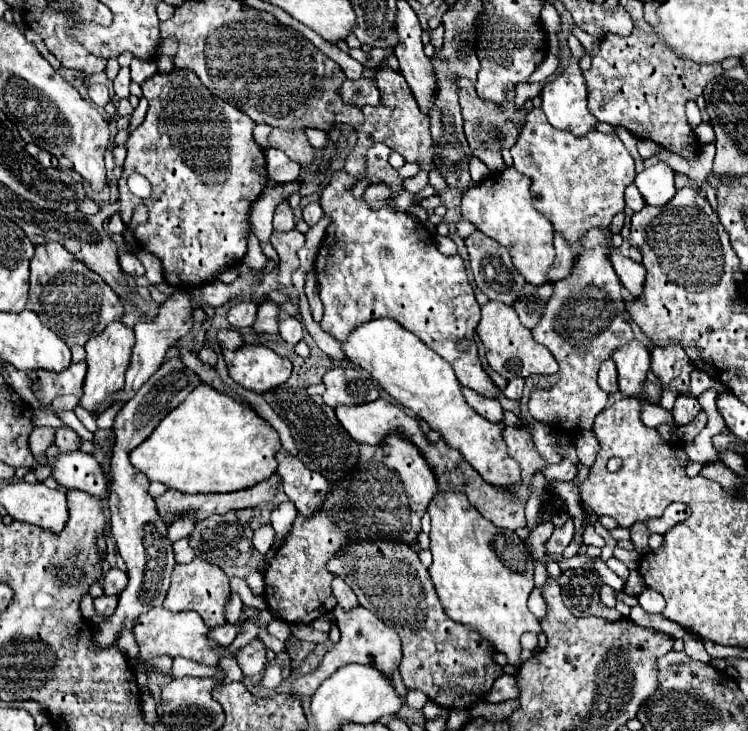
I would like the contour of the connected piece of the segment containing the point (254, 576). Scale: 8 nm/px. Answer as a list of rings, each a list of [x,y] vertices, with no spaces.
[[[249,572],[245,578],[243,578],[245,582],[247,582],[247,586],[251,588],[251,592],[253,592],[253,596],[261,596],[263,594],[263,574],[261,572]]]

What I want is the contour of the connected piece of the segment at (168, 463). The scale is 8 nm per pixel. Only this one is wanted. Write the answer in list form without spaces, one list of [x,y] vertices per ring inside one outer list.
[[[201,384],[183,404],[179,404],[179,408],[171,410],[159,422],[151,436],[129,454],[129,460],[151,482],[161,482],[171,490],[179,490],[183,494],[217,494],[251,488],[267,480],[277,470],[275,452],[279,452],[279,448],[279,434],[269,422],[259,418],[247,404],[239,404],[239,400],[231,400],[221,392],[215,392],[209,384]]]

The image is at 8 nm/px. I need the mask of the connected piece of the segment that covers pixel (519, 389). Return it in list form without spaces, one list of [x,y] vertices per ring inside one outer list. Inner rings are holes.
[[[513,378],[513,380],[507,384],[507,388],[503,390],[503,394],[505,394],[507,398],[511,398],[511,400],[519,400],[521,394],[523,394],[523,380],[521,380],[521,378]]]

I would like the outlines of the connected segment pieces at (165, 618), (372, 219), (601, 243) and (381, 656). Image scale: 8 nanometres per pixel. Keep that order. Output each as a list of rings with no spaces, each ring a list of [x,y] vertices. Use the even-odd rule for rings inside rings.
[[[153,608],[147,614],[141,614],[133,626],[133,634],[135,640],[139,644],[139,656],[143,660],[147,658],[155,658],[161,654],[167,654],[171,658],[175,656],[183,656],[189,660],[195,660],[199,664],[207,664],[207,666],[217,666],[219,662],[219,654],[225,652],[225,648],[211,648],[211,644],[207,644],[207,626],[203,624],[201,616],[195,612],[179,612],[173,614],[165,608]]]
[[[375,142],[367,150],[367,166],[363,170],[363,180],[367,180],[369,186],[373,184],[385,184],[391,190],[391,196],[385,200],[381,208],[371,208],[365,198],[353,196],[353,188],[359,178],[351,176],[345,172],[345,168],[337,170],[331,178],[331,182],[325,186],[321,192],[321,208],[325,216],[331,220],[323,244],[319,248],[319,256],[315,262],[317,270],[317,280],[319,280],[319,296],[325,306],[325,316],[321,320],[321,328],[329,332],[337,340],[345,340],[347,332],[351,328],[373,320],[373,318],[393,318],[397,320],[403,328],[411,330],[415,336],[419,336],[431,350],[435,350],[441,358],[445,358],[455,374],[461,386],[467,386],[483,396],[495,398],[499,394],[497,386],[491,382],[491,378],[483,372],[479,356],[477,356],[477,344],[475,344],[475,326],[479,322],[479,304],[473,296],[473,288],[467,278],[465,264],[461,256],[445,256],[439,252],[433,234],[411,214],[399,212],[393,206],[393,200],[397,194],[401,194],[403,188],[403,178],[397,174],[397,170],[389,164],[389,154],[391,148],[387,144]]]
[[[591,228],[591,232],[587,232],[583,236],[581,254],[579,254],[579,260],[575,262],[571,276],[553,284],[553,294],[547,300],[537,326],[531,330],[533,340],[537,344],[543,344],[559,364],[559,380],[555,384],[551,384],[549,388],[543,388],[537,384],[531,392],[529,414],[537,422],[551,426],[557,434],[565,434],[565,436],[577,436],[577,434],[593,428],[593,420],[607,406],[607,396],[609,396],[597,384],[597,370],[599,370],[601,362],[607,360],[615,348],[621,348],[623,344],[627,344],[627,340],[633,340],[631,326],[629,326],[629,322],[623,320],[623,312],[625,312],[625,304],[623,304],[623,296],[621,296],[621,282],[619,282],[611,262],[607,260],[605,234],[599,228]]]
[[[339,606],[333,610],[333,620],[335,624],[339,626],[341,630],[341,642],[337,642],[321,660],[321,664],[309,672],[309,674],[303,674],[299,678],[293,680],[291,684],[291,696],[299,696],[299,698],[309,698],[325,678],[329,678],[333,672],[337,672],[341,666],[347,666],[347,664],[367,664],[367,666],[373,666],[377,668],[379,672],[383,672],[383,676],[391,678],[393,672],[399,668],[399,662],[401,662],[401,640],[399,640],[399,634],[383,624],[383,620],[379,620],[373,612],[369,612],[367,608],[363,606],[357,606],[353,608],[351,612],[343,612]]]

